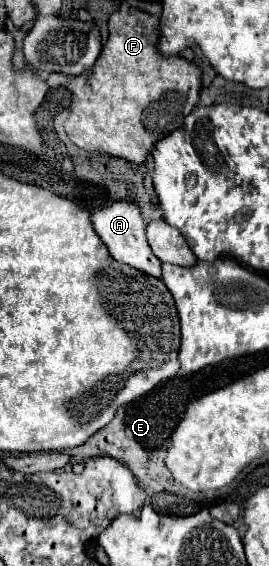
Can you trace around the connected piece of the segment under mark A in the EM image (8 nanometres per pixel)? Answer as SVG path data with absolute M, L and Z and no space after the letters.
M115 200L109 206L95 210L91 220L93 220L95 232L105 242L105 246L109 248L111 256L117 262L129 264L129 266L133 266L133 268L137 268L137 270L141 270L145 274L161 278L161 262L153 256L151 248L147 244L147 238L145 238L145 220L143 220L143 214L141 214L141 210L139 210L139 206L135 202Z

